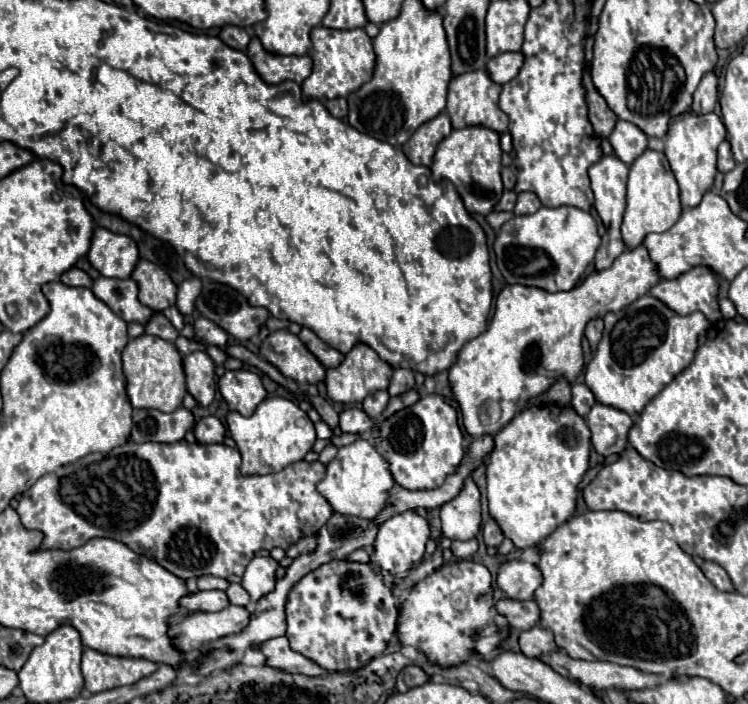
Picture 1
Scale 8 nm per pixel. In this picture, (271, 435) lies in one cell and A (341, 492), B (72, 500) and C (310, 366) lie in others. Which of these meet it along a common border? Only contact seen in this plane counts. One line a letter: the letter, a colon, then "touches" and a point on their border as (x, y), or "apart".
A: apart
B: touches (266, 473)
C: apart

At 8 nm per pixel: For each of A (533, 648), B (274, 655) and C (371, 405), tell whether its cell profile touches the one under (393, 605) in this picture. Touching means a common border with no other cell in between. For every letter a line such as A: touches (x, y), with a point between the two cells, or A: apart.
A: apart
B: touches (303, 655)
C: apart

